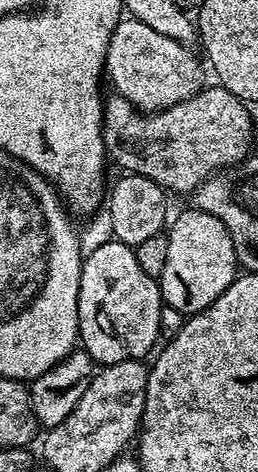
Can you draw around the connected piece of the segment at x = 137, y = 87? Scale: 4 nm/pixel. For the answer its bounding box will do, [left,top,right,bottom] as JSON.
[105,17,204,113]

